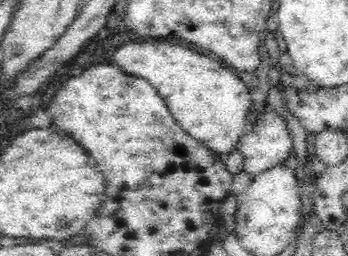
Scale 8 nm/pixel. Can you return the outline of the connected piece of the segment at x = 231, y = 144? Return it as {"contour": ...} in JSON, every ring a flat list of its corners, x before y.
{"contour":[[127,39,127,42,121,42,121,46,113,52,111,63,121,70,125,70,131,76,149,80,155,86,155,90,163,96,165,104,169,106,169,110,173,114,172,117,181,125,181,128,198,142,213,147,213,150,222,157,238,148,239,140,250,128,247,114,251,112,253,104,247,81,243,82,245,78,239,79,233,70,225,68,221,64,221,60,207,58,199,52,193,52,185,46,171,44,171,42,137,42,136,40,129,42]]}

